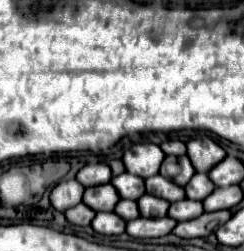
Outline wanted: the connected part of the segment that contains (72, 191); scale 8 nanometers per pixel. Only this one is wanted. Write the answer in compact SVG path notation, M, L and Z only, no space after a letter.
M65 180L65 182L59 182L53 190L51 190L51 204L55 210L59 212L65 212L67 208L75 206L81 202L83 198L83 186L77 182L77 180Z

